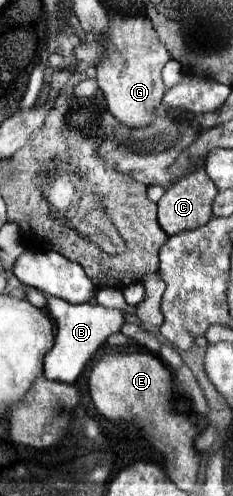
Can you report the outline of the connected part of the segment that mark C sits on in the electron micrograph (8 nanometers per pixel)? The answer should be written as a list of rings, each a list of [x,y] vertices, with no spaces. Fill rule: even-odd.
[[[201,164],[197,172],[183,176],[179,182],[175,182],[165,190],[163,198],[159,200],[159,226],[167,236],[175,236],[181,230],[193,230],[203,226],[211,218],[211,204],[215,194],[217,186],[213,184],[213,180],[209,180]]]

